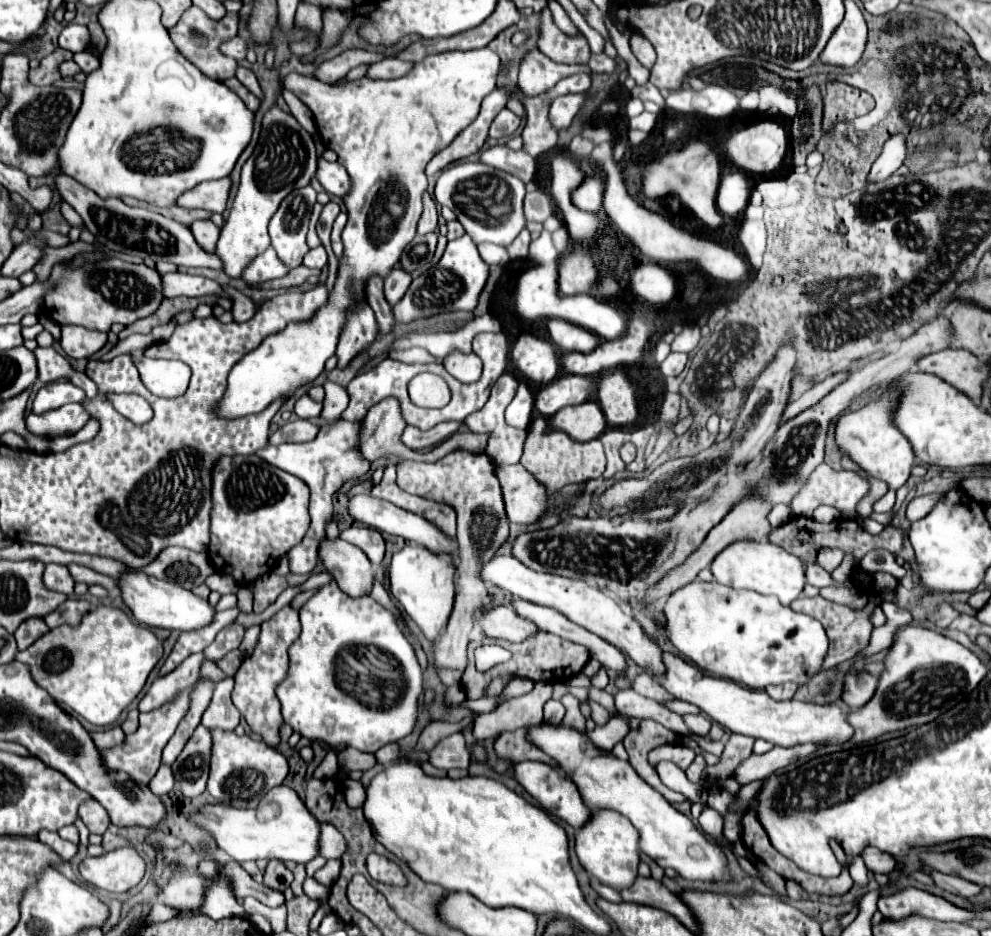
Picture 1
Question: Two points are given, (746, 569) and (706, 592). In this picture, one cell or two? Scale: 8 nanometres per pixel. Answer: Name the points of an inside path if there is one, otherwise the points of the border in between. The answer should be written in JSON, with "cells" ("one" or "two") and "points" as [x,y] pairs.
{"cells":"two","points":[[713,581],[718,581],[718,583],[741,590],[749,589],[757,591],[762,595],[774,596],[780,600],[780,603],[790,606]]}

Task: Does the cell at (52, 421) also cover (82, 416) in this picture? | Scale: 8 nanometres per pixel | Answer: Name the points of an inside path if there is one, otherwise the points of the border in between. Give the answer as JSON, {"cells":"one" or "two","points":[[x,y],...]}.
{"cells":"one","points":[[79,420]]}

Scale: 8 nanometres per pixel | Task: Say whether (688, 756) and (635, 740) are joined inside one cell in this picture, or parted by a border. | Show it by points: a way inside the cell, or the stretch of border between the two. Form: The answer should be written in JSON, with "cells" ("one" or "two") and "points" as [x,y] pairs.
{"cells":"two","points":[[655,766],[653,766],[649,762],[648,753],[653,748],[660,747],[666,744],[672,745],[672,743],[677,743],[680,741]]}

